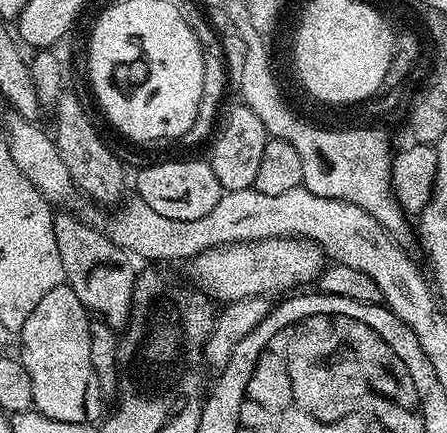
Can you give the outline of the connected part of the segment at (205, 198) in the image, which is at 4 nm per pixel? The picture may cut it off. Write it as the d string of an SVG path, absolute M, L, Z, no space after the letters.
M205 159L202 160L166 160L163 164L150 164L147 168L142 168L138 172L138 177L133 177L132 184L138 187L137 199L148 202L152 210L157 210L159 214L164 214L164 218L180 218L181 220L191 220L192 218L204 218L216 202L220 202L222 197L222 187L220 182L216 182L216 174L212 174L212 166Z

